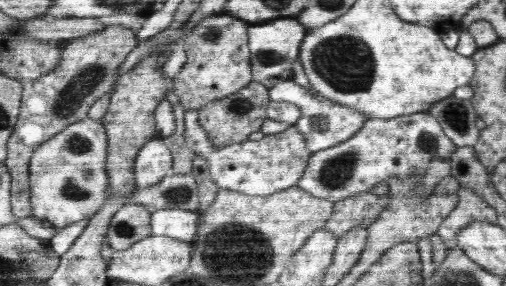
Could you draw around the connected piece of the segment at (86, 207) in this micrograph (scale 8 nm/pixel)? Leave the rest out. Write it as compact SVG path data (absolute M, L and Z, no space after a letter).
M89 117L75 124L70 124L59 134L53 135L53 138L39 144L29 162L29 184L31 189L29 203L31 203L33 218L49 221L55 227L55 231L58 232L62 228L73 224L73 222L90 218L95 212L99 212L101 206L105 204L105 200L111 196L109 177L105 173L106 158L107 133L105 133L105 127L103 127L100 120L93 120Z

